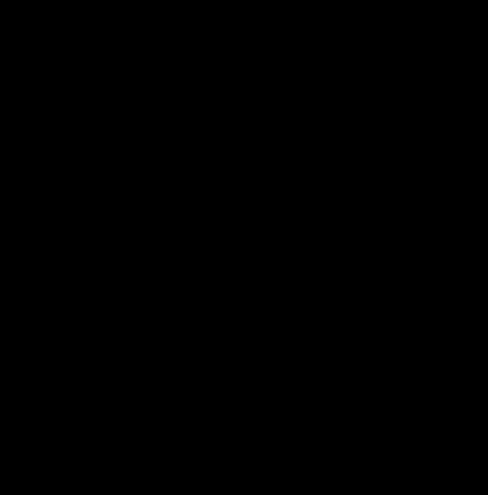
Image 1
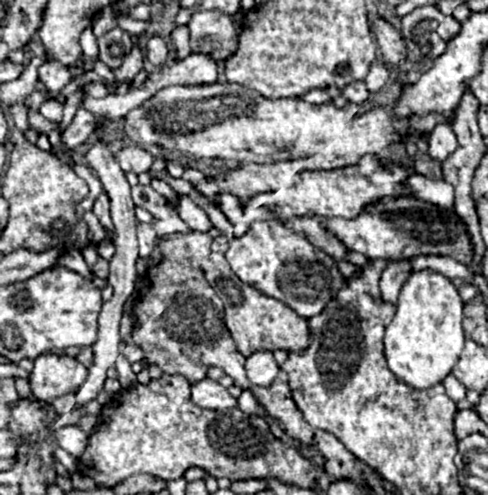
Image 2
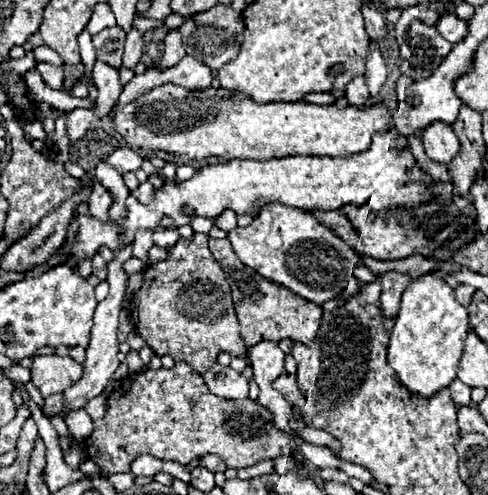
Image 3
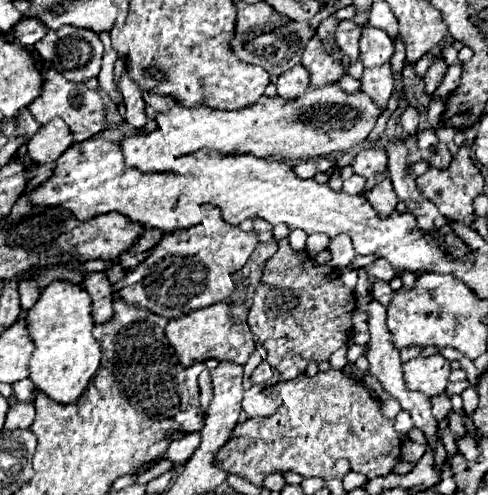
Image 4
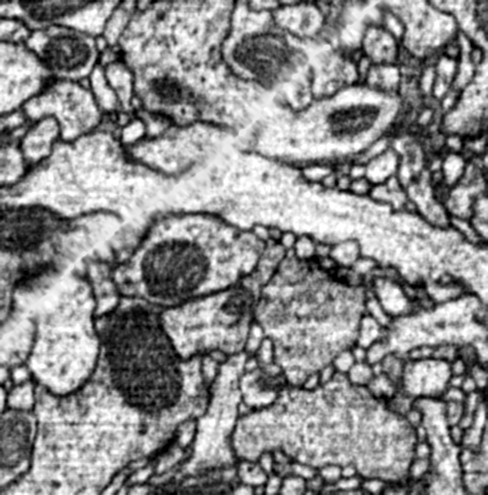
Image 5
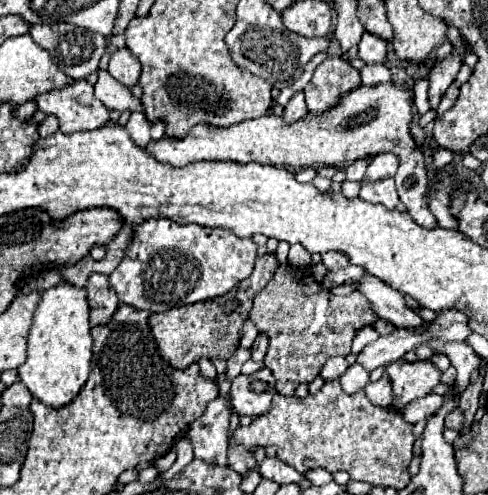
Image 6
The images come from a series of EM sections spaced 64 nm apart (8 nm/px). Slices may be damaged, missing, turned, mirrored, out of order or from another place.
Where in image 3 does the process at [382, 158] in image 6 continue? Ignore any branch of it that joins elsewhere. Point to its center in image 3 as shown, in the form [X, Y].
[124, 160]

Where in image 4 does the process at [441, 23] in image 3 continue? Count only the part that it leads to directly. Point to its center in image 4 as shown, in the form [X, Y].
[27, 32]

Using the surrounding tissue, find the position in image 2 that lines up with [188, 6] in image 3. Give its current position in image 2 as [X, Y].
[192, 7]

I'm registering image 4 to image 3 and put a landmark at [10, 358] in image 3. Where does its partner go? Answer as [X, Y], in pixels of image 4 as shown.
[475, 359]

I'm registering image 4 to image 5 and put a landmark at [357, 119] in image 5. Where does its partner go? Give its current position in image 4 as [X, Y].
[348, 117]

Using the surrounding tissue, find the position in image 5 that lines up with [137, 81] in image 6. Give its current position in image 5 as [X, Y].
[132, 86]

